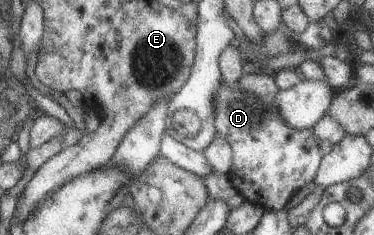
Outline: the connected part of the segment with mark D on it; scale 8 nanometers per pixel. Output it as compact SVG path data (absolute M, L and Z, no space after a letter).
M245 69L238 79L238 85L225 85L221 82L213 100L213 128L215 137L222 138L231 149L231 168L227 173L230 185L243 197L244 201L260 206L263 210L284 209L292 194L310 183L319 168L321 151L318 138L312 129L291 128L278 115L275 97L279 89L274 78L262 72Z

